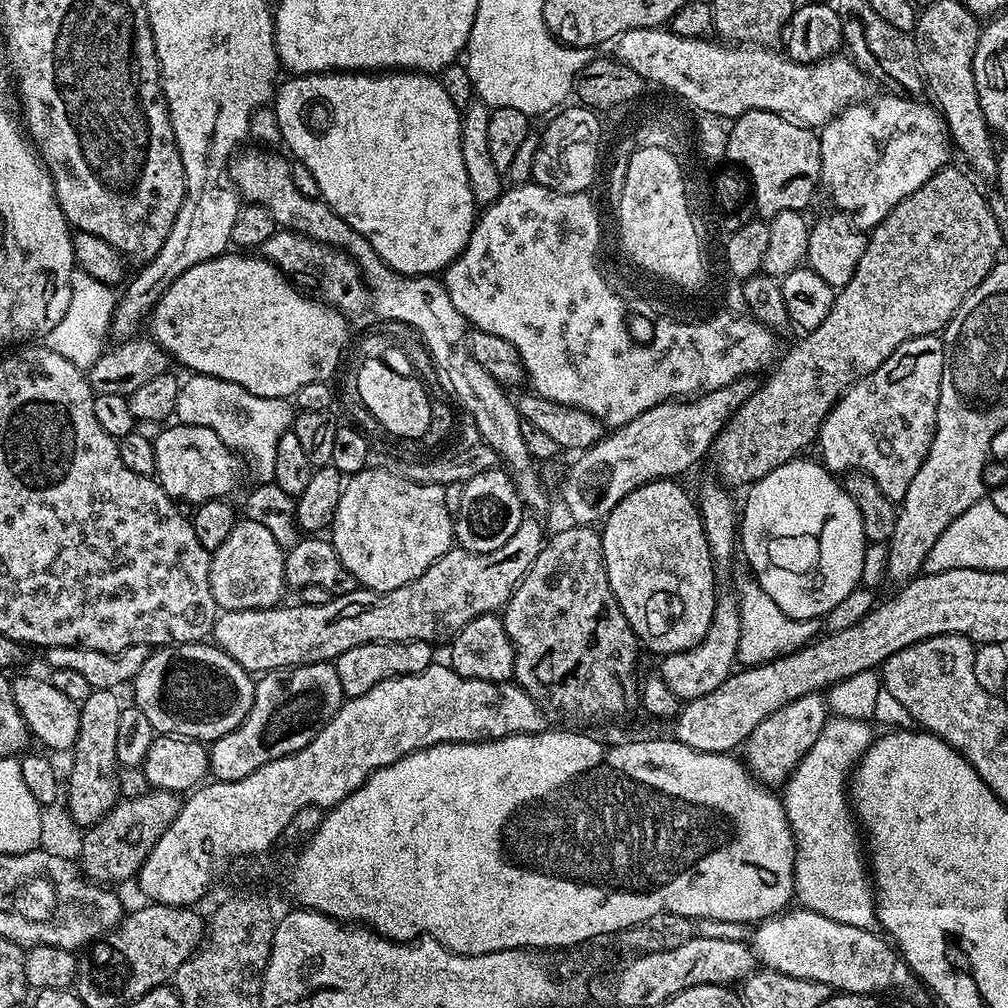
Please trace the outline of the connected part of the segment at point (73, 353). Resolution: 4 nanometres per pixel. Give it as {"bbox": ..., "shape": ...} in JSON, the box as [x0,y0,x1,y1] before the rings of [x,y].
{"bbox":[46,270,118,370],"shape":[[[76,270],[72,274],[72,293],[70,306],[66,306],[66,314],[62,314],[62,322],[50,330],[46,338],[46,347],[62,354],[66,362],[74,362],[82,370],[90,369],[94,362],[106,350],[104,342],[110,338],[112,318],[116,315],[118,296],[113,285],[98,282],[98,278],[90,278],[90,274]]]}

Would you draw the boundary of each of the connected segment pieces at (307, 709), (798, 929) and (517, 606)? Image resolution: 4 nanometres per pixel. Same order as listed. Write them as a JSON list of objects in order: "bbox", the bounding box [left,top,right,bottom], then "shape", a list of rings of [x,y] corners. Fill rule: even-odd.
[{"bbox":[208,663,345,782],"shape":[[[335,663],[304,664],[267,671],[256,680],[254,706],[250,714],[230,734],[211,741],[208,748],[208,767],[220,782],[234,782],[254,774],[266,762],[302,750],[338,714],[345,702],[342,682],[338,682]]]},{"bbox":[750,911,930,1004],"shape":[[[790,911],[757,923],[752,940],[750,936],[750,947],[765,969],[822,982],[838,992],[867,996],[897,992],[912,1004],[924,1004],[930,999],[930,993],[919,976],[883,935],[875,936],[877,933],[871,928],[834,922],[834,918],[826,918],[817,912]]]},{"bbox":[502,524,638,724],"shape":[[[587,524],[567,527],[547,537],[538,558],[534,558],[534,566],[526,570],[502,609],[506,634],[514,646],[514,680],[545,713],[553,712],[584,724],[591,720],[612,720],[626,715],[638,704],[638,641],[614,598],[614,590],[610,590],[600,532]]]}]

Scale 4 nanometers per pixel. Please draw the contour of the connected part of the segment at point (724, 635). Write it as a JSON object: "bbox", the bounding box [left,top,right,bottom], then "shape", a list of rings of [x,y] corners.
{"bbox":[658,595,740,701],"shape":[[[721,595],[717,599],[710,630],[698,646],[685,652],[675,652],[659,661],[658,675],[666,682],[666,686],[670,686],[677,701],[697,700],[710,694],[710,690],[718,690],[718,686],[722,686],[722,682],[726,682],[726,678],[734,671],[740,637],[740,606],[731,595],[728,596]]]}

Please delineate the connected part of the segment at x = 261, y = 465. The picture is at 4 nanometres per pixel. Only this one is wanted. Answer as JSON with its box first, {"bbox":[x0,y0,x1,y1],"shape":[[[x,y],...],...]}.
{"bbox":[175,374,294,484],"shape":[[[192,374],[180,386],[176,403],[175,419],[182,424],[202,426],[214,430],[218,438],[245,461],[246,472],[253,476],[256,484],[270,484],[274,481],[274,458],[278,454],[278,438],[289,431],[294,419],[294,404],[291,399],[275,396],[266,398],[250,394],[234,382],[222,378]]]}

